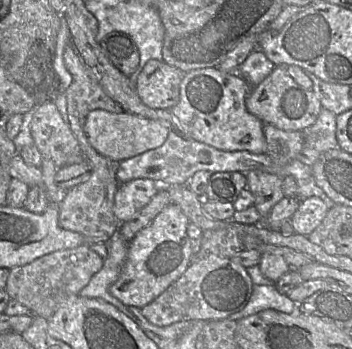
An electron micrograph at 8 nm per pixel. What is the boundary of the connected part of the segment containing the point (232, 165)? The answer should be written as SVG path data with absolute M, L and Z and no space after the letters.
M170 131L166 141L158 148L148 150L142 154L126 159L119 163L117 179L120 184L133 179L147 178L160 186L187 186L189 180L197 171L247 173L251 170L261 170L278 175L282 178L293 176L298 185L298 198L316 196L325 202L327 208L336 203L316 184L311 166L294 159L286 165L279 165L267 154L256 154L249 151L223 151L210 145L186 138L181 133Z

